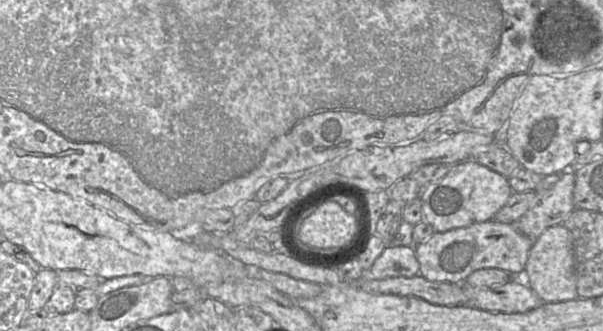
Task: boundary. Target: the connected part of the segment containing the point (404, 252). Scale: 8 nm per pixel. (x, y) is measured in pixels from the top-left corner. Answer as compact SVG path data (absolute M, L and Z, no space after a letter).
M387 245L370 268L375 279L413 277L419 274L419 262L414 246Z

